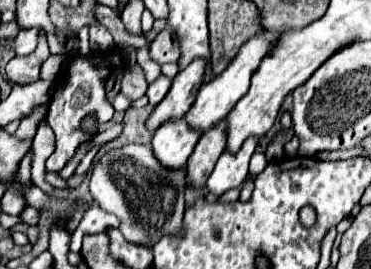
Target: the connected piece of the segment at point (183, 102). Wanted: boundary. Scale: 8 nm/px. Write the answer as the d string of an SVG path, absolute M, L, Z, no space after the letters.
M195 60L173 78L173 86L169 88L167 96L161 100L161 104L155 106L155 110L151 112L151 116L145 122L145 126L151 134L167 120L177 120L177 118L185 116L185 112L195 102L195 96L201 88L203 72L205 72L205 62Z

